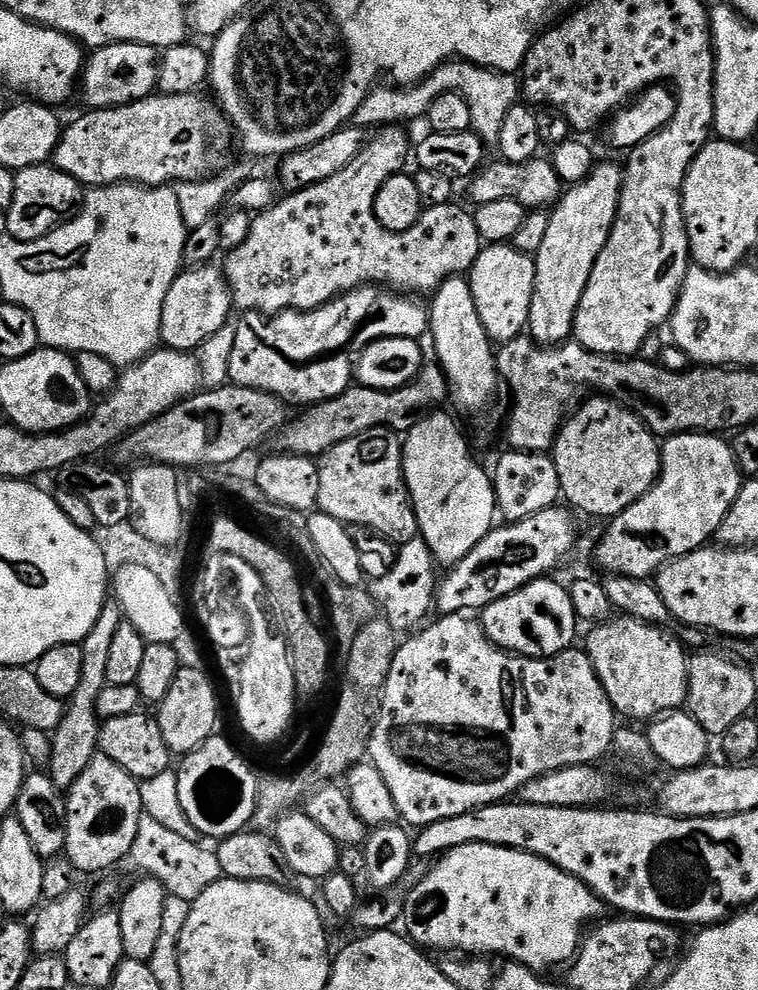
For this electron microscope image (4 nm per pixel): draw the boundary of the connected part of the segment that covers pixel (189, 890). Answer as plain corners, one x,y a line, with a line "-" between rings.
141,815
136,824
136,837
132,843
130,864
141,868
145,877
162,882
168,895
194,901
200,897
202,890
214,886
222,878
218,858
211,847
203,848
200,840
191,841
174,834
156,822
154,818

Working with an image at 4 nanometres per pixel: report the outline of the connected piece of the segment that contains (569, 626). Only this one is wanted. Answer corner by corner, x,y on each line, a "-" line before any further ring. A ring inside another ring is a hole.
552,578
531,580
525,588
498,598
482,610
484,632
492,643
517,656
547,658
567,652
576,640
578,617
567,587
555,584

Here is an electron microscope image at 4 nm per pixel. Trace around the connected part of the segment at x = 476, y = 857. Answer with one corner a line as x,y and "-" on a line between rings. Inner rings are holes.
467,844
443,853
426,878
410,890
404,900
402,924
408,927
406,932
412,943
421,949
437,948
440,954
507,956
540,974
543,968
567,965
575,957
582,933
590,922
601,919
600,911
605,908
604,901
581,880
534,854
489,844

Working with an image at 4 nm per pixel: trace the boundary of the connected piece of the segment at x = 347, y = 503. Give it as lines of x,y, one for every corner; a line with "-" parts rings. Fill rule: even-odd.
386,428
366,430
354,438
346,438
346,442
338,442
338,446
319,457
318,463
319,511
330,514
330,518
338,518
346,526
357,524
364,528
360,530
371,530
375,535
383,536
397,546
417,539
420,527
412,509
412,502
408,498
408,487
404,481
404,449
397,433

